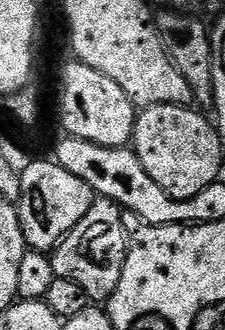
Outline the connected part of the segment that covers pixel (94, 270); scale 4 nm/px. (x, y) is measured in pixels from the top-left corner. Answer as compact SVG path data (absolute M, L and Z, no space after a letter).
M95 199L92 210L88 210L88 214L84 214L84 218L80 218L73 230L52 249L50 261L54 275L78 283L91 302L109 301L120 282L120 274L124 274L130 236L122 216L123 209L113 200Z

